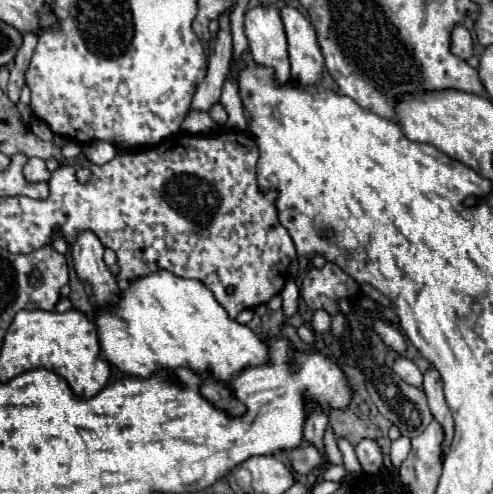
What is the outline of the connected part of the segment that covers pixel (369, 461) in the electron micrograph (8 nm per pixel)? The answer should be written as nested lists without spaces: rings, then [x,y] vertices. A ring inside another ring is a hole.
[[[363,439],[355,447],[355,455],[357,455],[357,459],[359,459],[365,473],[377,473],[381,469],[383,455],[381,455],[381,449],[379,449],[379,445],[375,441]]]

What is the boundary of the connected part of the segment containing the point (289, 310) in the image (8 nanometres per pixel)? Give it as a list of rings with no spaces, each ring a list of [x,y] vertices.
[[[289,279],[281,291],[283,297],[283,311],[285,315],[293,315],[297,311],[297,299],[299,299],[299,287],[295,285],[293,279]]]

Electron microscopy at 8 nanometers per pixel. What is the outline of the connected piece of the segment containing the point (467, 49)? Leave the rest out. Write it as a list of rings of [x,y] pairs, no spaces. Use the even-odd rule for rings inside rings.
[[[455,25],[451,29],[451,53],[461,59],[469,59],[473,55],[471,33],[463,25]]]

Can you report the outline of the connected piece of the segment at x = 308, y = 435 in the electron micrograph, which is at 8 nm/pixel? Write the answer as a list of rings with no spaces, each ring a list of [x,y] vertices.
[[[311,411],[305,423],[305,443],[311,443],[319,449],[321,455],[325,455],[325,445],[323,445],[323,433],[327,427],[327,415],[325,411]]]

